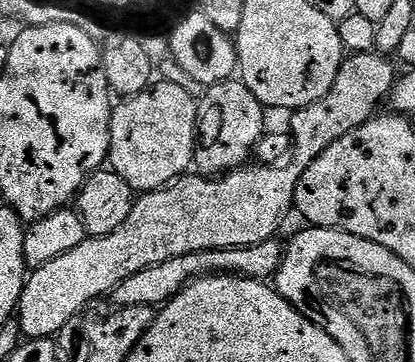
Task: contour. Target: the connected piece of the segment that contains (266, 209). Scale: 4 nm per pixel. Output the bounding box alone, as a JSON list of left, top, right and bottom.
[19,52,399,339]

